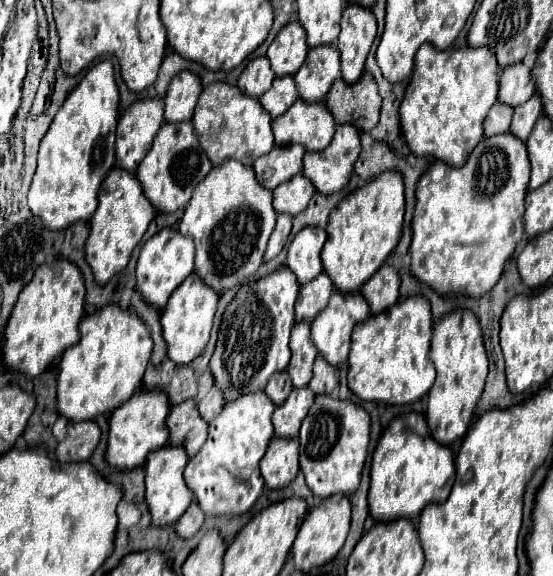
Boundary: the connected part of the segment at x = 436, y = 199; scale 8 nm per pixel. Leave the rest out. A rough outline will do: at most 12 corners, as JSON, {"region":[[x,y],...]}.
{"region":[[526,144],[416,186],[410,272],[480,298],[524,236]]}

